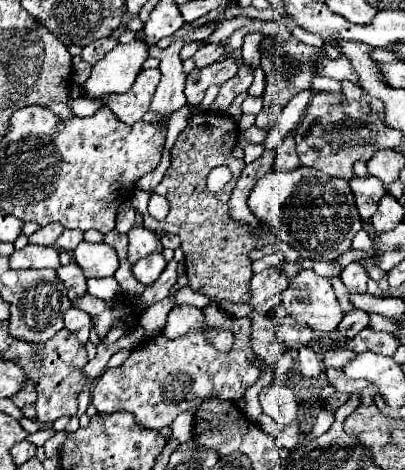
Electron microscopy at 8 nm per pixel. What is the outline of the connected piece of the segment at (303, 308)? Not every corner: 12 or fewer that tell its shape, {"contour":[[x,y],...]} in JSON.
{"contour":[[301,270],[283,292],[289,316],[321,332],[343,310],[329,278]]}

